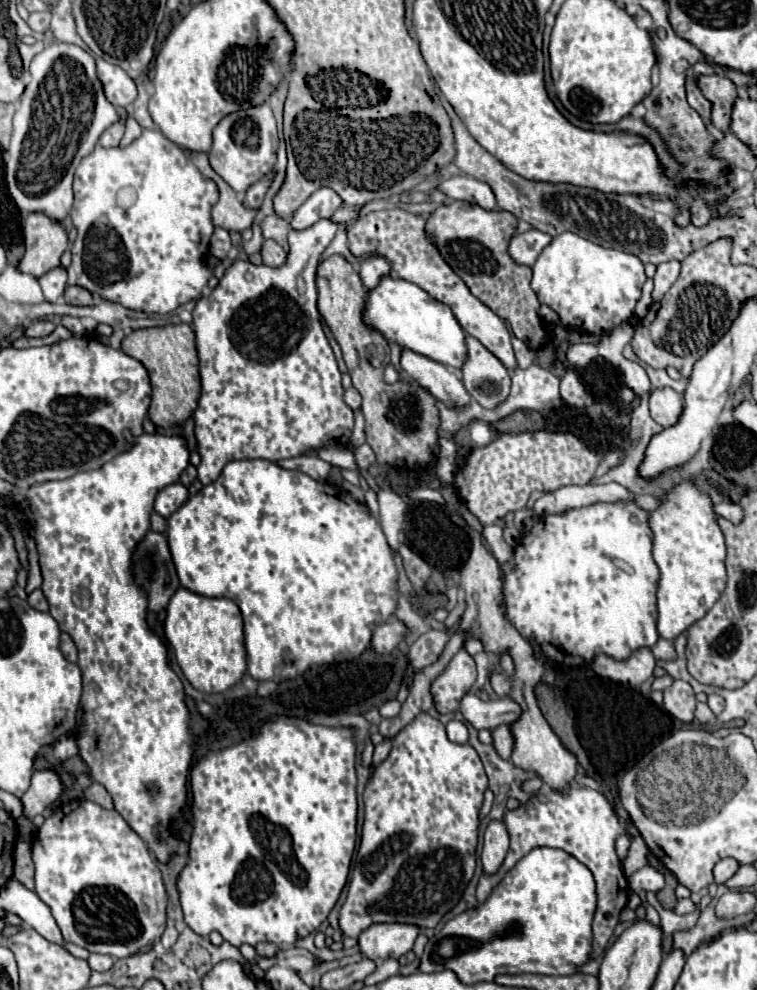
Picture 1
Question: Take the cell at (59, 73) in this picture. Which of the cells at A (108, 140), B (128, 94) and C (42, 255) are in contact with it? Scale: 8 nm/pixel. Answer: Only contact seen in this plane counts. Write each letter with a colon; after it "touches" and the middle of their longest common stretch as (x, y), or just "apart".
A: touches (107, 128)
B: touches (101, 86)
C: touches (44, 214)

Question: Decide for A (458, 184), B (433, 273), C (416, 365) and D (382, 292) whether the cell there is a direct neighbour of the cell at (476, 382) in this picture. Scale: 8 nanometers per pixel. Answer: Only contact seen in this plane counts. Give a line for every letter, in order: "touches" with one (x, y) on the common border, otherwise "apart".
A: apart
B: touches (490, 352)
C: touches (464, 386)
D: touches (465, 353)

